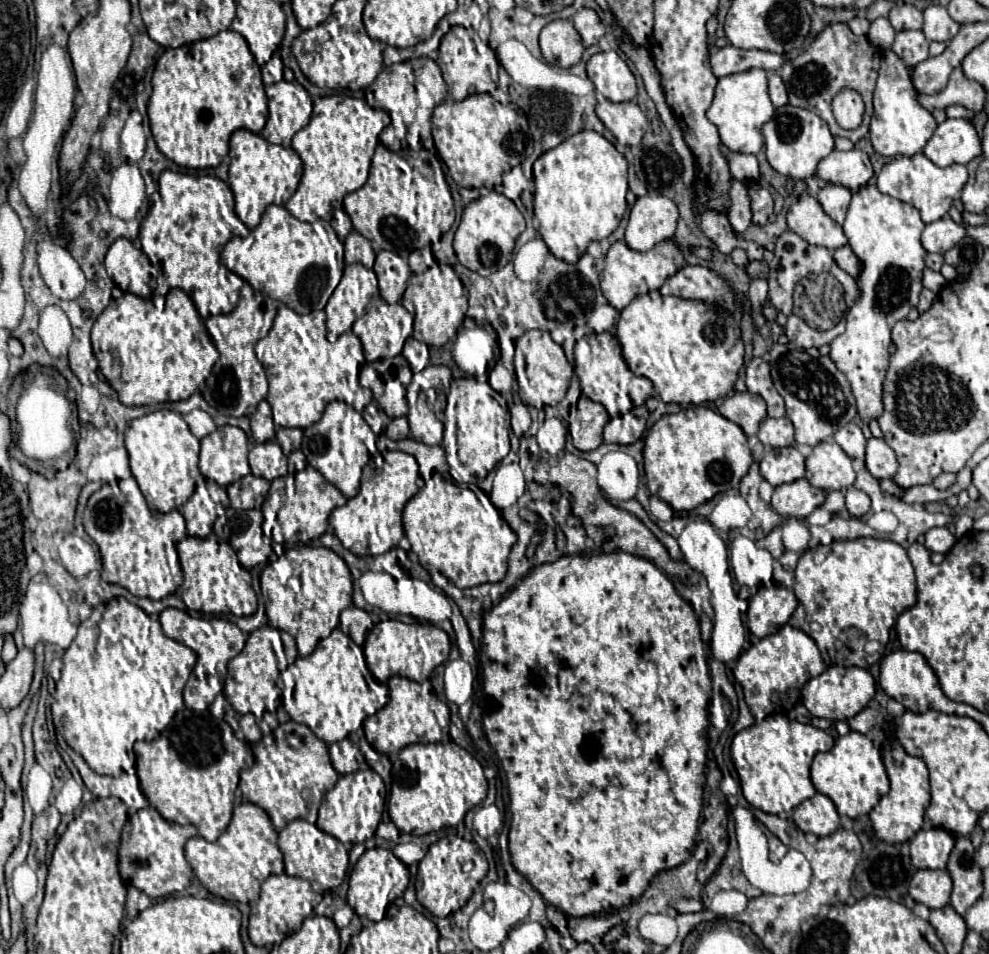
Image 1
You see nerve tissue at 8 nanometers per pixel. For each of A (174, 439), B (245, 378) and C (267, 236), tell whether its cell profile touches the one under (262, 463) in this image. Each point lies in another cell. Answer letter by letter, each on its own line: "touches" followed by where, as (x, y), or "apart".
A: apart
B: apart
C: apart

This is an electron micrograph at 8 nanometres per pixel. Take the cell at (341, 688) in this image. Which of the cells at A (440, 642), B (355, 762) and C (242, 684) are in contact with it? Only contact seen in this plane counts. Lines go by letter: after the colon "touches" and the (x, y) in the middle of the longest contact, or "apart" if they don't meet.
A: touches (369, 667)
B: touches (338, 741)
C: touches (282, 671)

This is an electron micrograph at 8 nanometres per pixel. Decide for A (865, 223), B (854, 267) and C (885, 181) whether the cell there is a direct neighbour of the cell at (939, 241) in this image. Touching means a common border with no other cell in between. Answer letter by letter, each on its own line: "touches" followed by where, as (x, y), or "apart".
A: touches (920, 239)
B: apart
C: touches (936, 219)

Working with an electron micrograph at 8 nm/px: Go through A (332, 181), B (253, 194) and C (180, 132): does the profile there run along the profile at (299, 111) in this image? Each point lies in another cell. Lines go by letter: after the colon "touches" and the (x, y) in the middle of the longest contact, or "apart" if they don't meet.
A: touches (304, 125)
B: touches (273, 143)
C: touches (267, 108)

